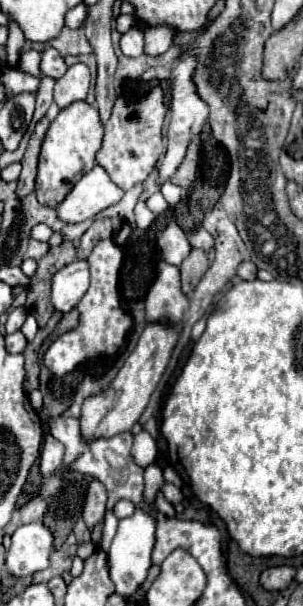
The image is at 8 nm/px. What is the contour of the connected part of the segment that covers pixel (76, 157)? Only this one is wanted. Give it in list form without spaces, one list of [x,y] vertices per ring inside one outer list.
[[[86,101],[72,103],[70,107],[62,109],[58,117],[50,123],[38,163],[38,177],[36,177],[36,195],[42,205],[56,207],[74,187],[74,183],[88,173],[96,165],[96,153],[102,147],[102,121],[98,109]]]

